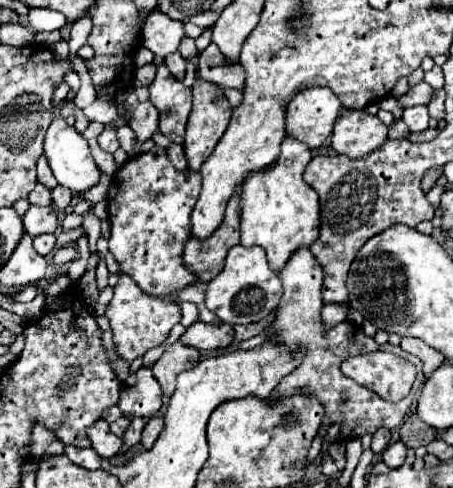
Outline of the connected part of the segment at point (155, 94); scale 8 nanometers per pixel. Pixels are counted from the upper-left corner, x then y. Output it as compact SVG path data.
M165 63L157 65L157 75L149 85L149 101L159 111L159 131L173 143L183 143L185 125L191 111L191 89L177 81Z

